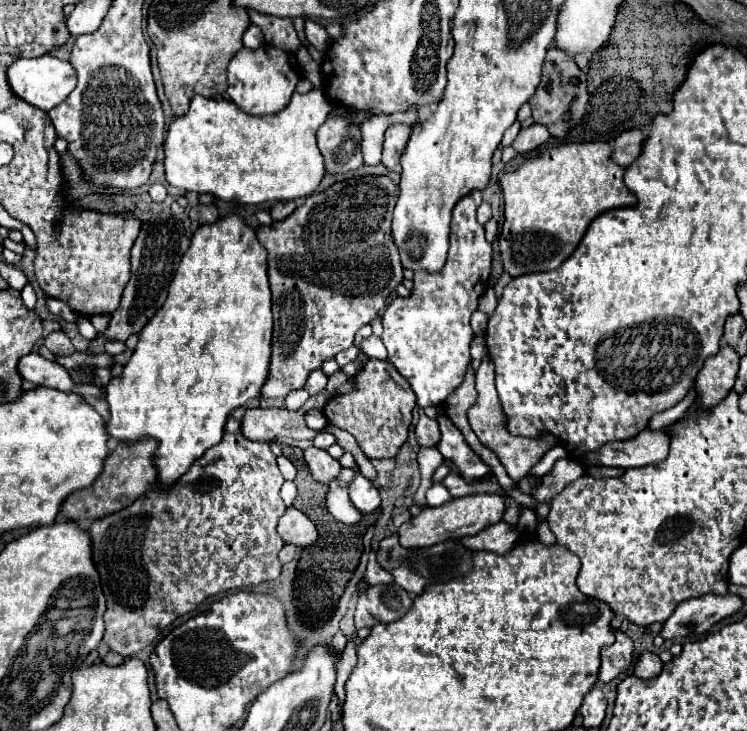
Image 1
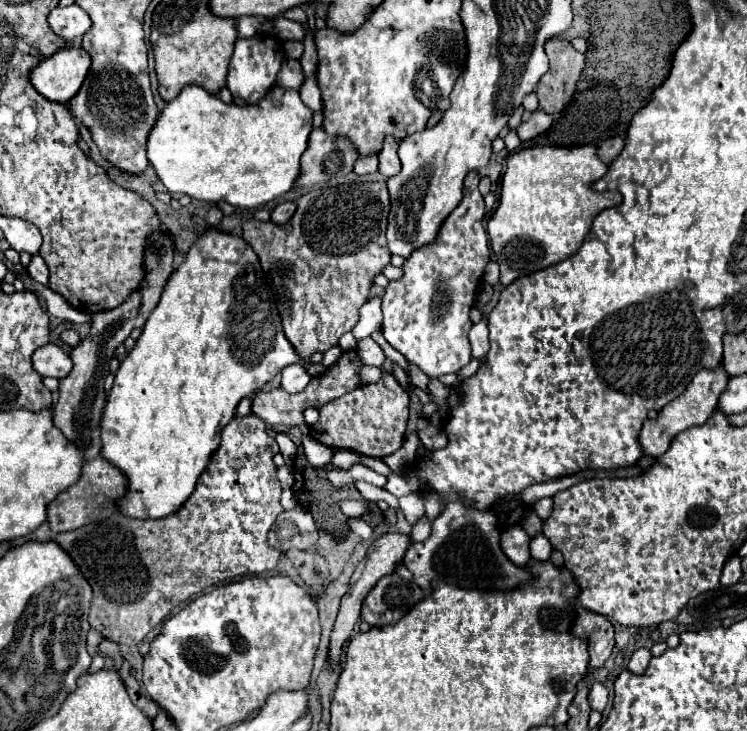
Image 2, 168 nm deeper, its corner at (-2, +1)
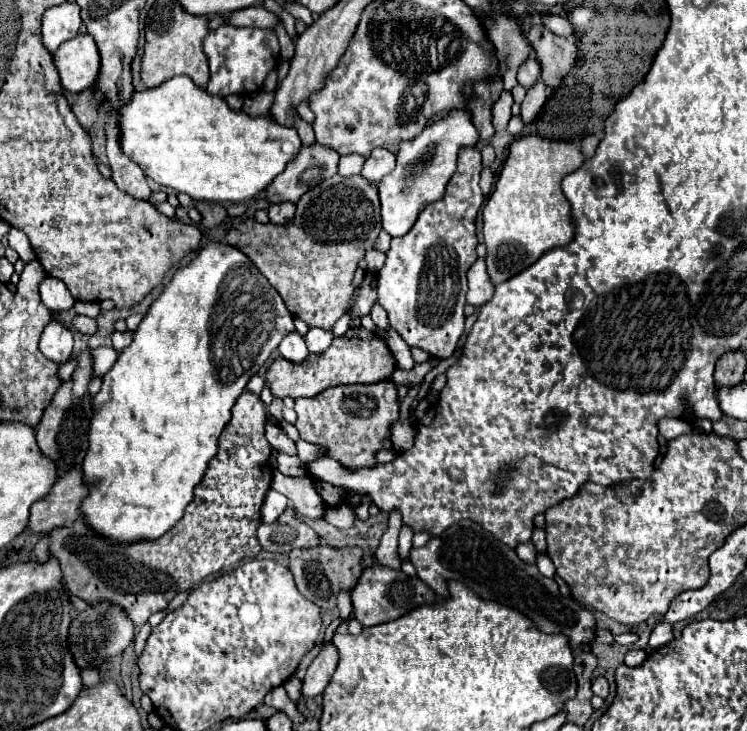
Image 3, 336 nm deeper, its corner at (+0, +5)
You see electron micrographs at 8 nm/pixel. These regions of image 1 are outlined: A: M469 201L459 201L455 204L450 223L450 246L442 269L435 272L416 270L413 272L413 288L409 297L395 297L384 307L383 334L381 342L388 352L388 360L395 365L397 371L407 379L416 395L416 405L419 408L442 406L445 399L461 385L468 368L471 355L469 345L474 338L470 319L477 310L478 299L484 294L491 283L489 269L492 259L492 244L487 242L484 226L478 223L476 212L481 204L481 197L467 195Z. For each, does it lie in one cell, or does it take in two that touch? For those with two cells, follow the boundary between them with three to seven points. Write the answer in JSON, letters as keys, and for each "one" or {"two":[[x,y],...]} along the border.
{"A":"one"}

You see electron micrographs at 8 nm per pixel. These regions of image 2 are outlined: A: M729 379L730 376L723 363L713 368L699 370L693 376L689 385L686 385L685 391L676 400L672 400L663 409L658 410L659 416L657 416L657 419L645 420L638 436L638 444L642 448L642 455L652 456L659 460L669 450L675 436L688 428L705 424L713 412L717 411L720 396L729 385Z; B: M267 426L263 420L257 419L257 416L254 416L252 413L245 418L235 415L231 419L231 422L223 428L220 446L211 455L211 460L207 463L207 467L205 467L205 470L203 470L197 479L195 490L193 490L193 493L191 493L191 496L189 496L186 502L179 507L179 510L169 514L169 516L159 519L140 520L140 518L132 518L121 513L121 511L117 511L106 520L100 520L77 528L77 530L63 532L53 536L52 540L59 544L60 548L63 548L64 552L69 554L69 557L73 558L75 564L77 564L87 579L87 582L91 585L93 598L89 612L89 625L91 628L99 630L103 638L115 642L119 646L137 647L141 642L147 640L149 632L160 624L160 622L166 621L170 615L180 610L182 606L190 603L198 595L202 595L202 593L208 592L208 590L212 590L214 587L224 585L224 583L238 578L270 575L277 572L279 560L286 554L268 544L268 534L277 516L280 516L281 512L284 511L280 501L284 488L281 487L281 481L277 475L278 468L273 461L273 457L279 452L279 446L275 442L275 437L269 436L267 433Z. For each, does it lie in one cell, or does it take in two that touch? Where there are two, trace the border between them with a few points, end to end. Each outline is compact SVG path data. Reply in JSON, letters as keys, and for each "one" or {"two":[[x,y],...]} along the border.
{"A":"one","B":"one"}

